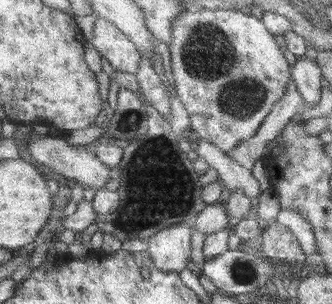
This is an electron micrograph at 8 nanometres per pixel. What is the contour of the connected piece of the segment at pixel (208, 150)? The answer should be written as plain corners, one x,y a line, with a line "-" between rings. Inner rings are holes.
198,138
194,146
199,156
208,161
218,174
220,182
231,193
242,190
250,199
260,198
260,184
254,178
252,170
236,162
227,152
206,139

